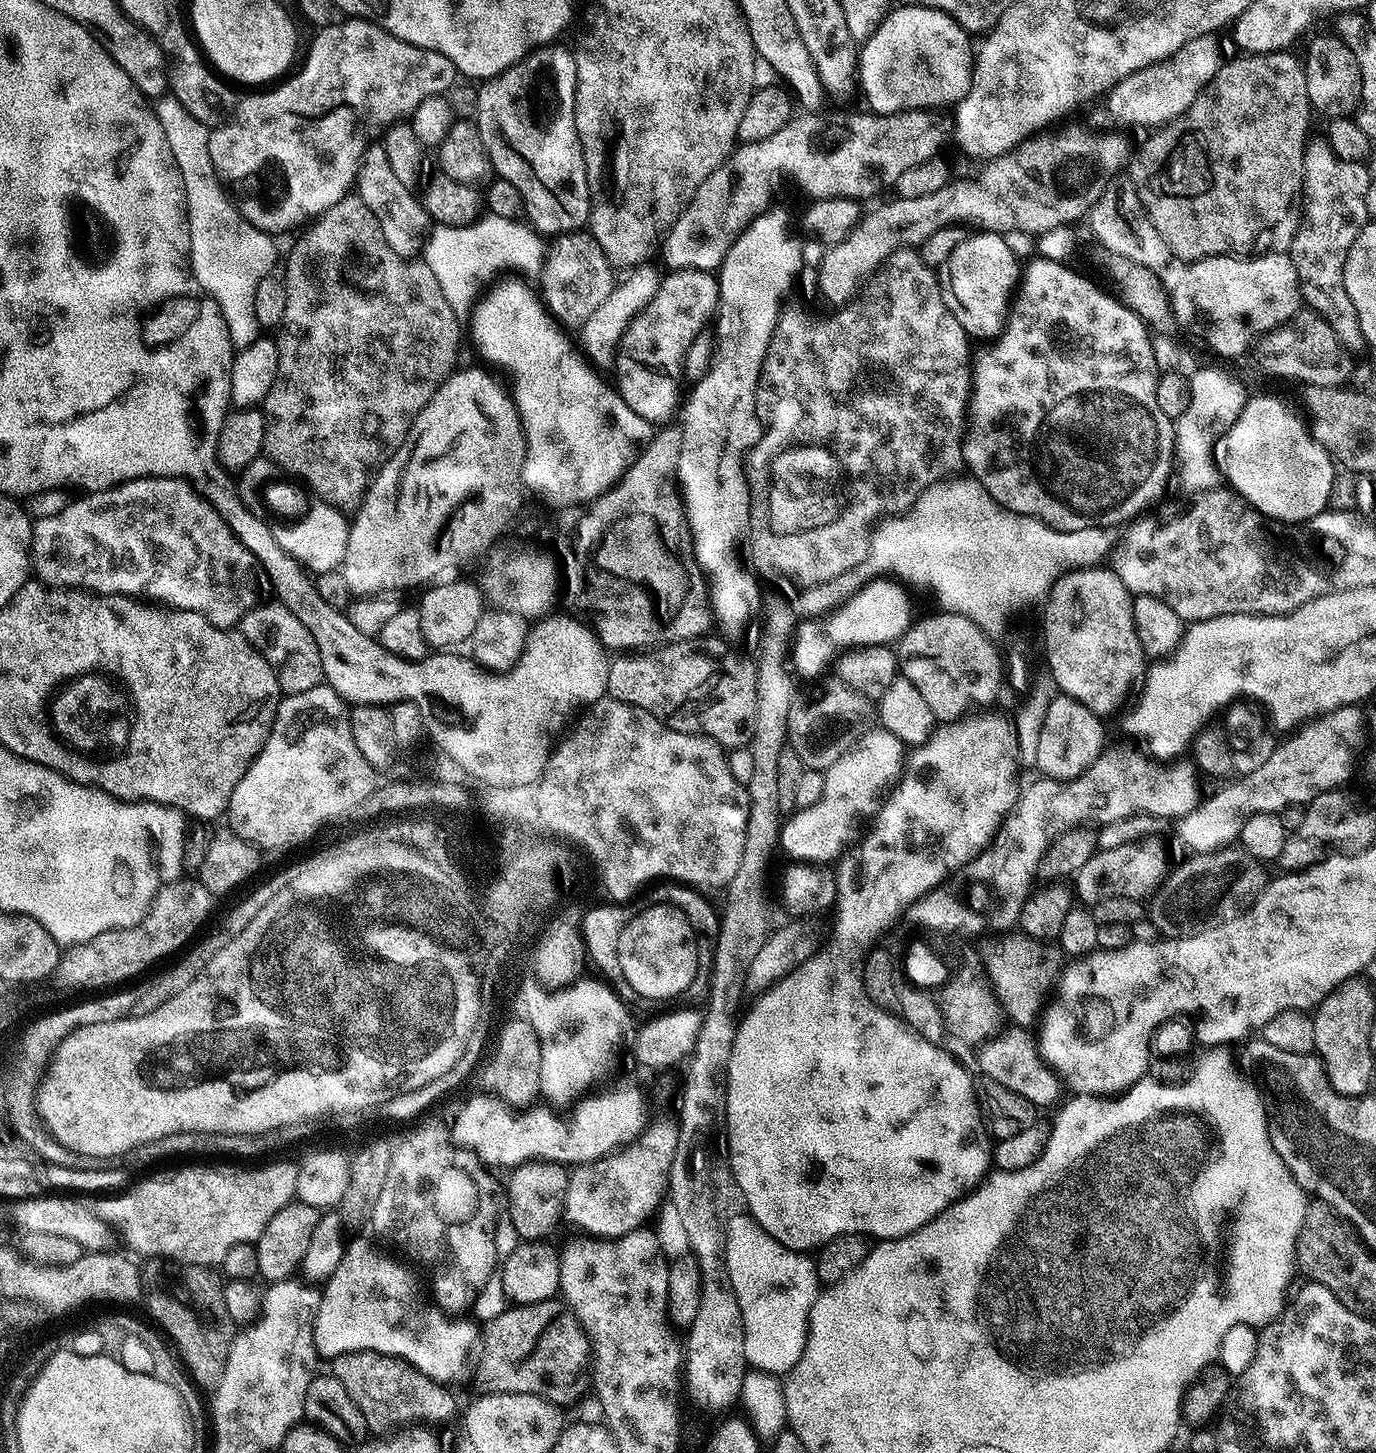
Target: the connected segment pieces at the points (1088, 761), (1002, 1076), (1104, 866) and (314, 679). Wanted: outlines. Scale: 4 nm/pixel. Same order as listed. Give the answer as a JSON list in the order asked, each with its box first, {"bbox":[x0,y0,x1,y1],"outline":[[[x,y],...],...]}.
[{"bbox":[1035,694,1106,780],"outline":[[[1063,694],[1053,695],[1046,710],[1046,722],[1042,722],[1042,734],[1038,734],[1035,771],[1050,780],[1073,780],[1081,776],[1106,747],[1104,724],[1105,721],[1082,706],[1082,702]]]},{"bbox":[978,1026,1062,1104],"outline":[[[1008,1026],[1004,1033],[993,1035],[987,1042],[981,1043],[978,1048],[978,1068],[983,1077],[1006,1086],[1006,1090],[1014,1090],[1014,1094],[1022,1094],[1022,1098],[1031,1104],[1052,1104],[1056,1099],[1061,1099],[1062,1083],[1046,1063],[1033,1033],[1032,1036],[1030,1033],[1027,1027]]]},{"bbox":[1074,838,1170,906],"outline":[[[1144,838],[1139,842],[1111,848],[1105,852],[1097,850],[1090,862],[1086,862],[1086,866],[1076,871],[1074,892],[1079,903],[1091,906],[1105,896],[1121,896],[1138,901],[1151,897],[1164,883],[1170,871],[1170,864],[1164,861],[1164,856],[1158,849],[1152,848],[1150,841],[1151,839]]]},{"bbox":[239,602,325,696],"outline":[[[279,602],[272,604],[257,603],[256,607],[249,610],[240,620],[239,632],[255,646],[270,662],[270,666],[276,671],[278,686],[284,696],[302,694],[306,690],[314,690],[319,684],[325,683],[322,670],[322,654],[318,654],[318,642],[314,642],[310,630],[286,610],[286,606]]]}]

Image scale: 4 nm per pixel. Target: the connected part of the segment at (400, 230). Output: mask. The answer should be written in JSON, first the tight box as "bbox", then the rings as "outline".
{"bbox":[355,142,430,258],"outline":[[[374,142],[366,150],[355,187],[358,189],[362,202],[366,202],[370,210],[374,210],[382,226],[382,234],[386,234],[386,242],[390,242],[390,250],[394,250],[394,254],[405,258],[415,257],[412,255],[415,252],[417,255],[423,249],[424,241],[430,231],[430,217],[421,197],[415,196],[412,193],[415,191],[409,185],[402,183],[395,176],[390,162],[386,162],[386,150],[383,143]]]}

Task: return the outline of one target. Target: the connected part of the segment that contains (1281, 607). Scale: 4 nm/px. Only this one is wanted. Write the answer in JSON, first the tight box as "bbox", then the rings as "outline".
{"bbox":[1110,486,1327,622],"outline":[[[1217,486],[1208,489],[1207,492],[1199,493],[1195,497],[1196,501],[1192,504],[1192,509],[1185,516],[1180,516],[1177,520],[1172,520],[1169,524],[1164,524],[1161,528],[1155,528],[1150,521],[1145,518],[1137,519],[1135,522],[1127,525],[1124,537],[1115,541],[1114,547],[1110,552],[1110,570],[1122,582],[1122,586],[1126,586],[1126,590],[1131,592],[1133,597],[1153,596],[1162,602],[1166,602],[1166,606],[1170,606],[1170,610],[1174,610],[1174,614],[1178,614],[1178,618],[1182,618],[1185,622],[1195,622],[1197,620],[1209,620],[1210,618],[1218,618],[1226,614],[1250,614],[1251,616],[1287,616],[1288,613],[1298,610],[1306,602],[1310,602],[1314,598],[1324,595],[1327,592],[1325,579],[1322,578],[1319,567],[1312,565],[1310,561],[1303,560],[1296,552],[1291,552],[1288,548],[1283,548],[1284,536],[1280,532],[1271,532],[1270,529],[1264,528],[1266,525],[1265,517],[1261,516],[1256,509],[1249,506],[1242,497],[1237,496],[1235,492],[1224,486]]]}

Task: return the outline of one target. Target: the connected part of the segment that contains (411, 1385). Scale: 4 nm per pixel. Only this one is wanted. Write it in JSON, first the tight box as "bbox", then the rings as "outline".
{"bbox":[330,1352,456,1434],"outline":[[[347,1352],[341,1356],[331,1357],[330,1364],[331,1375],[336,1376],[338,1382],[342,1382],[346,1394],[354,1398],[354,1406],[362,1410],[362,1418],[366,1418],[369,1433],[388,1434],[401,1426],[410,1426],[415,1422],[446,1420],[456,1410],[456,1400],[447,1392],[449,1389],[445,1385],[426,1378],[426,1374],[422,1374],[397,1356],[383,1356],[378,1352]]]}

